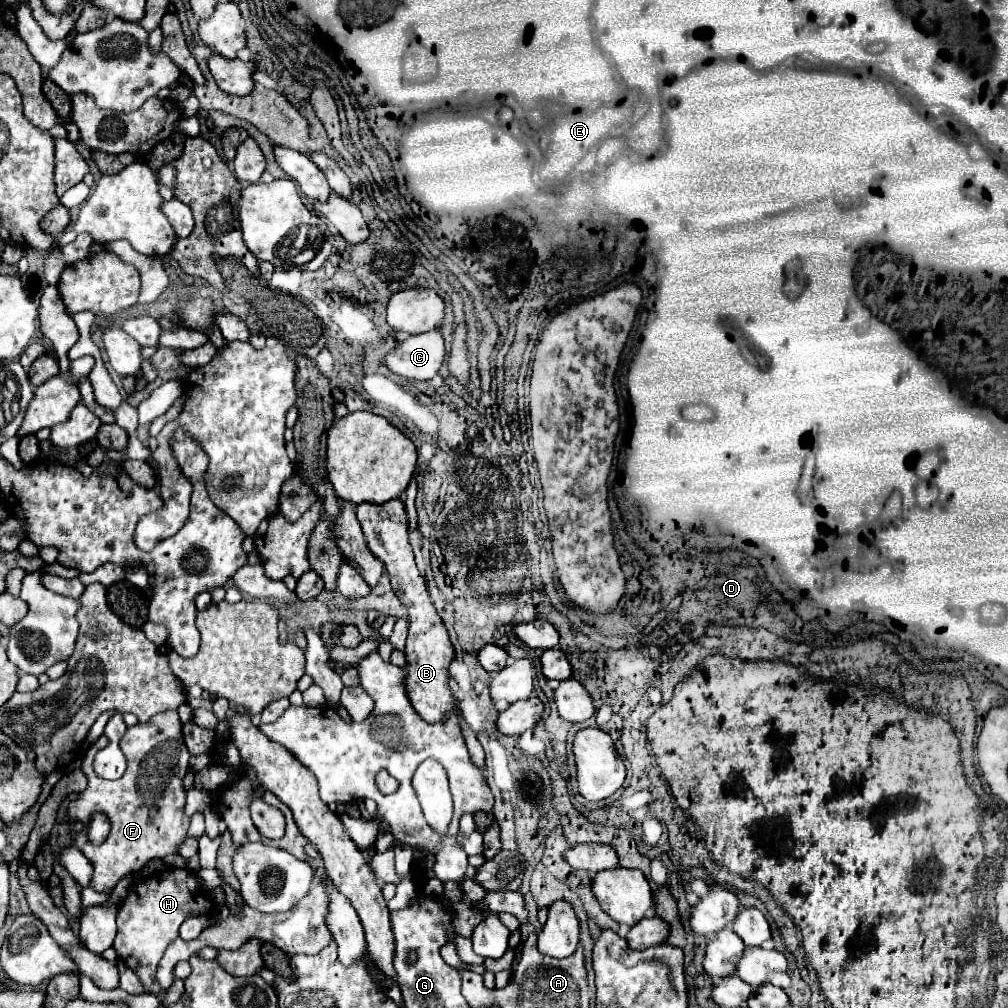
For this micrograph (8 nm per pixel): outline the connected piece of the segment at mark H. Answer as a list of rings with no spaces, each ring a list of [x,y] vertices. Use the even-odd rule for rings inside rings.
[[[176,867],[160,871],[160,873],[156,871],[148,875],[144,881],[136,883],[130,889],[128,897],[118,907],[118,915],[116,915],[118,933],[116,933],[112,947],[116,949],[120,961],[132,967],[138,973],[140,981],[150,991],[154,991],[156,995],[164,995],[166,991],[152,979],[152,975],[166,947],[178,937],[180,925],[188,917],[196,917],[196,915],[212,915],[210,895],[200,885],[198,877],[184,869],[176,869]]]

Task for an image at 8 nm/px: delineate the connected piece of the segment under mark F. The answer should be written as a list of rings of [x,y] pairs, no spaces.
[[[164,711],[146,723],[136,723],[134,727],[126,729],[124,737],[120,739],[120,749],[126,755],[128,767],[126,773],[116,781],[100,779],[92,769],[96,753],[108,743],[108,737],[102,735],[84,753],[82,771],[88,779],[88,787],[76,801],[70,801],[68,807],[68,813],[80,819],[84,825],[88,823],[88,819],[92,819],[94,813],[104,813],[110,821],[110,833],[102,845],[92,845],[84,829],[74,839],[74,847],[78,847],[94,865],[92,889],[96,891],[110,891],[122,877],[144,869],[150,859],[160,859],[176,853],[176,845],[186,839],[190,825],[184,815],[186,791],[182,787],[190,753],[184,745],[178,713]]]

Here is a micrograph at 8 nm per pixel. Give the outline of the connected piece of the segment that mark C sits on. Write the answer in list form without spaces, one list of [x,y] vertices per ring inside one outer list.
[[[438,329],[428,331],[424,335],[410,335],[400,341],[396,349],[392,349],[384,357],[384,365],[388,371],[416,381],[432,379],[444,361],[444,339]]]

